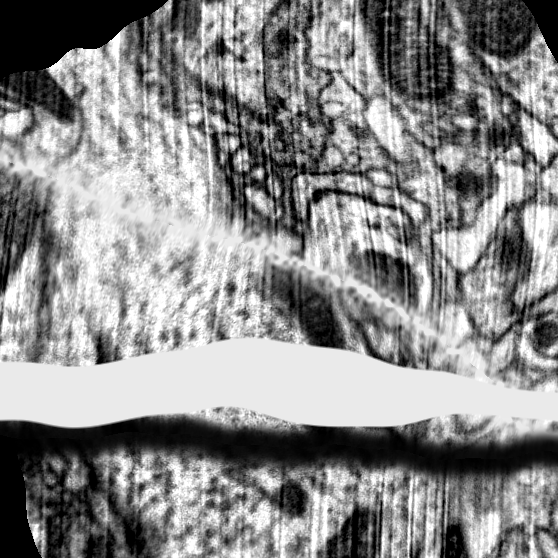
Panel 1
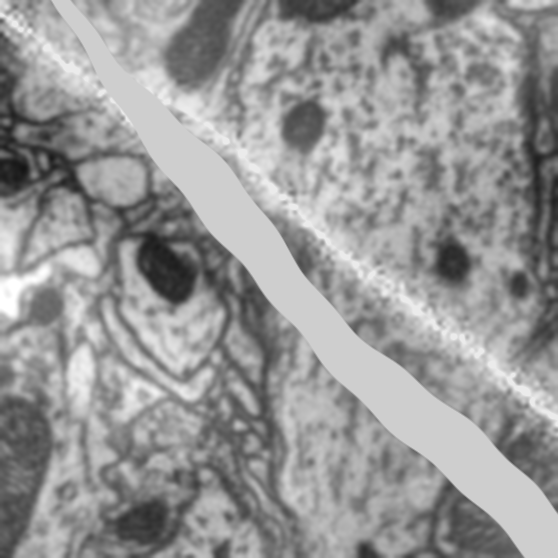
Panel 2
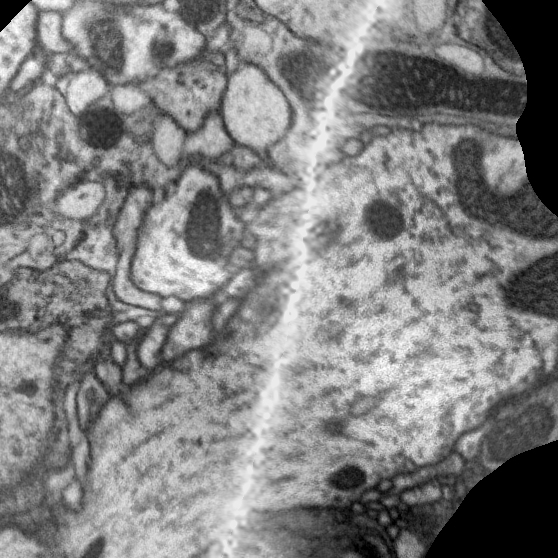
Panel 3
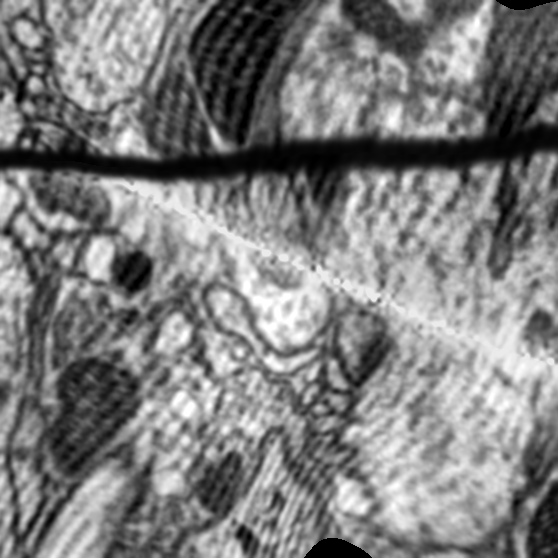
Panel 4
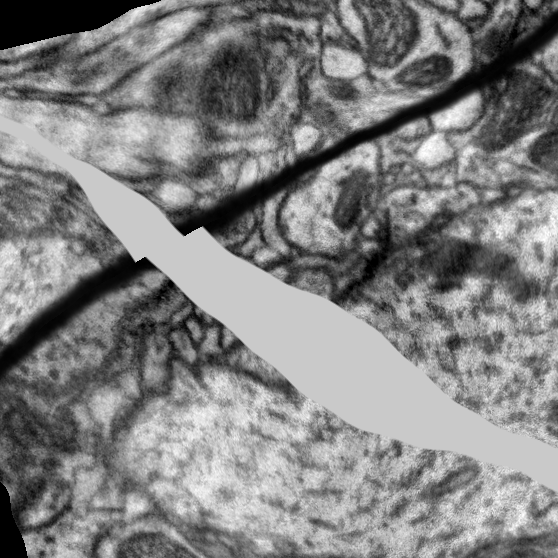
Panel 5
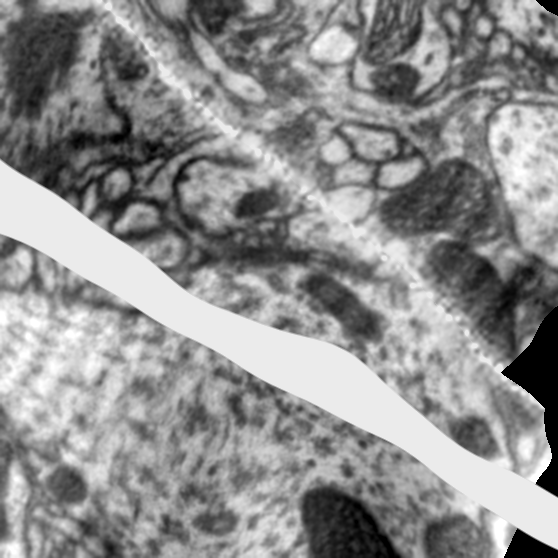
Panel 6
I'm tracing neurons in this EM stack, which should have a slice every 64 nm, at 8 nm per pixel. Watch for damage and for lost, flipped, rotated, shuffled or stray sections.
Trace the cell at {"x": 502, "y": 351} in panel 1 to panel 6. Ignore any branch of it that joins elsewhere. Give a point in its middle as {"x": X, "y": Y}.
{"x": 402, "y": 64}

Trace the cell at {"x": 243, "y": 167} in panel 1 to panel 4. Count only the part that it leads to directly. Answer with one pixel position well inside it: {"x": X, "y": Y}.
{"x": 323, "y": 423}

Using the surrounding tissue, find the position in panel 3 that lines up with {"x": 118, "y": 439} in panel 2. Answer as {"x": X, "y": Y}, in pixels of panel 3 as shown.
{"x": 47, "y": 259}

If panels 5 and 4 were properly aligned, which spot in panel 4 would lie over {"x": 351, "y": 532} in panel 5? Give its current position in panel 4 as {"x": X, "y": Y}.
{"x": 497, "y": 306}

